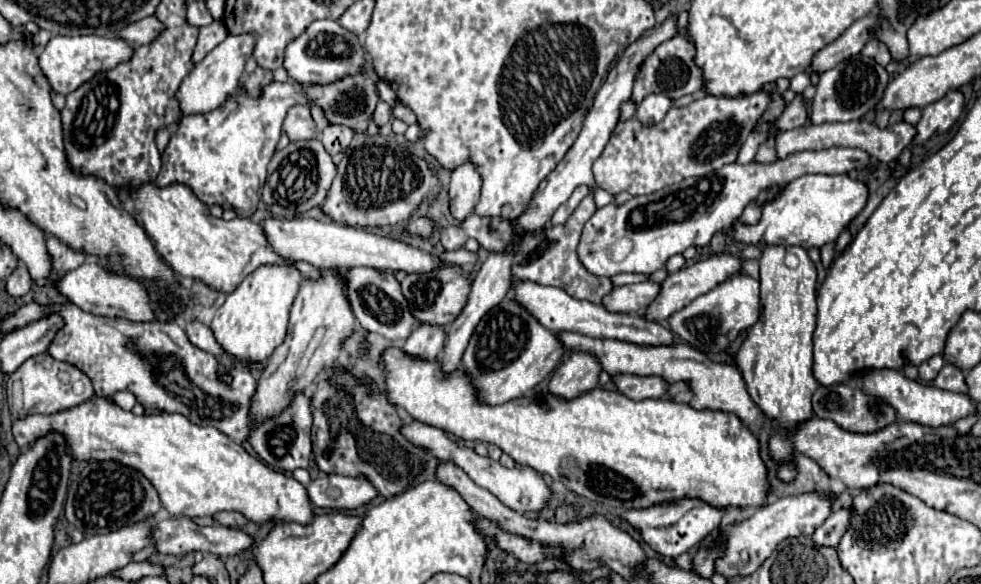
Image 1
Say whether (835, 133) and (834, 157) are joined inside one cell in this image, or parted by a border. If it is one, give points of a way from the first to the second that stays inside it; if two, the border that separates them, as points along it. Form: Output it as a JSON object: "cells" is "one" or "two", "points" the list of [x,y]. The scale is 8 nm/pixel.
{"cells":"two","points":[[777,159],[785,160],[790,156],[798,154],[798,152],[805,152],[808,150],[820,151],[832,148]]}

